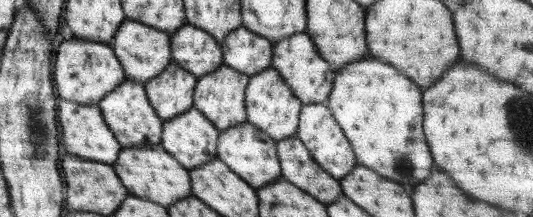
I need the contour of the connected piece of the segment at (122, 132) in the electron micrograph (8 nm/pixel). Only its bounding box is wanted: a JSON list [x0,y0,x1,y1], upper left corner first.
[97,80,163,148]

